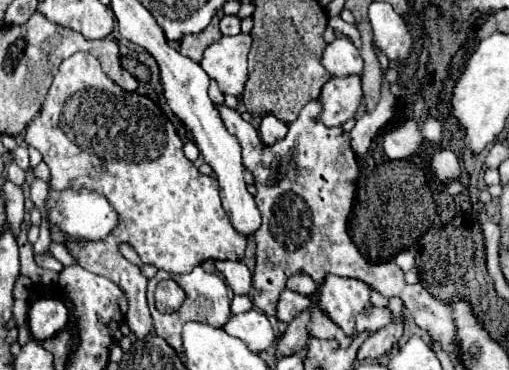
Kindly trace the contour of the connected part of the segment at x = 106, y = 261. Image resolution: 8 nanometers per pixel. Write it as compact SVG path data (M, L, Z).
M74 53L64 59L54 75L52 87L46 95L46 103L36 119L28 125L24 139L28 145L36 147L44 161L48 163L52 177L52 189L80 189L88 187L108 197L116 213L120 215L118 227L104 239L94 243L72 243L70 253L78 259L78 263L102 277L112 279L116 285L124 289L130 301L130 309L126 315L126 323L138 339L144 339L154 331L152 317L146 305L146 283L148 279L142 275L138 265L132 265L120 253L120 243L128 243L142 263L150 263L156 269L170 273L188 273L196 265L212 259L230 259L240 261L244 257L246 239L230 225L226 211L222 209L222 201L218 195L218 181L214 177L206 177L198 173L192 161L186 159L182 151L182 139L178 137L174 125L162 113L162 109L148 97L138 93L128 93L120 89L114 81L110 81L100 63L90 53Z

